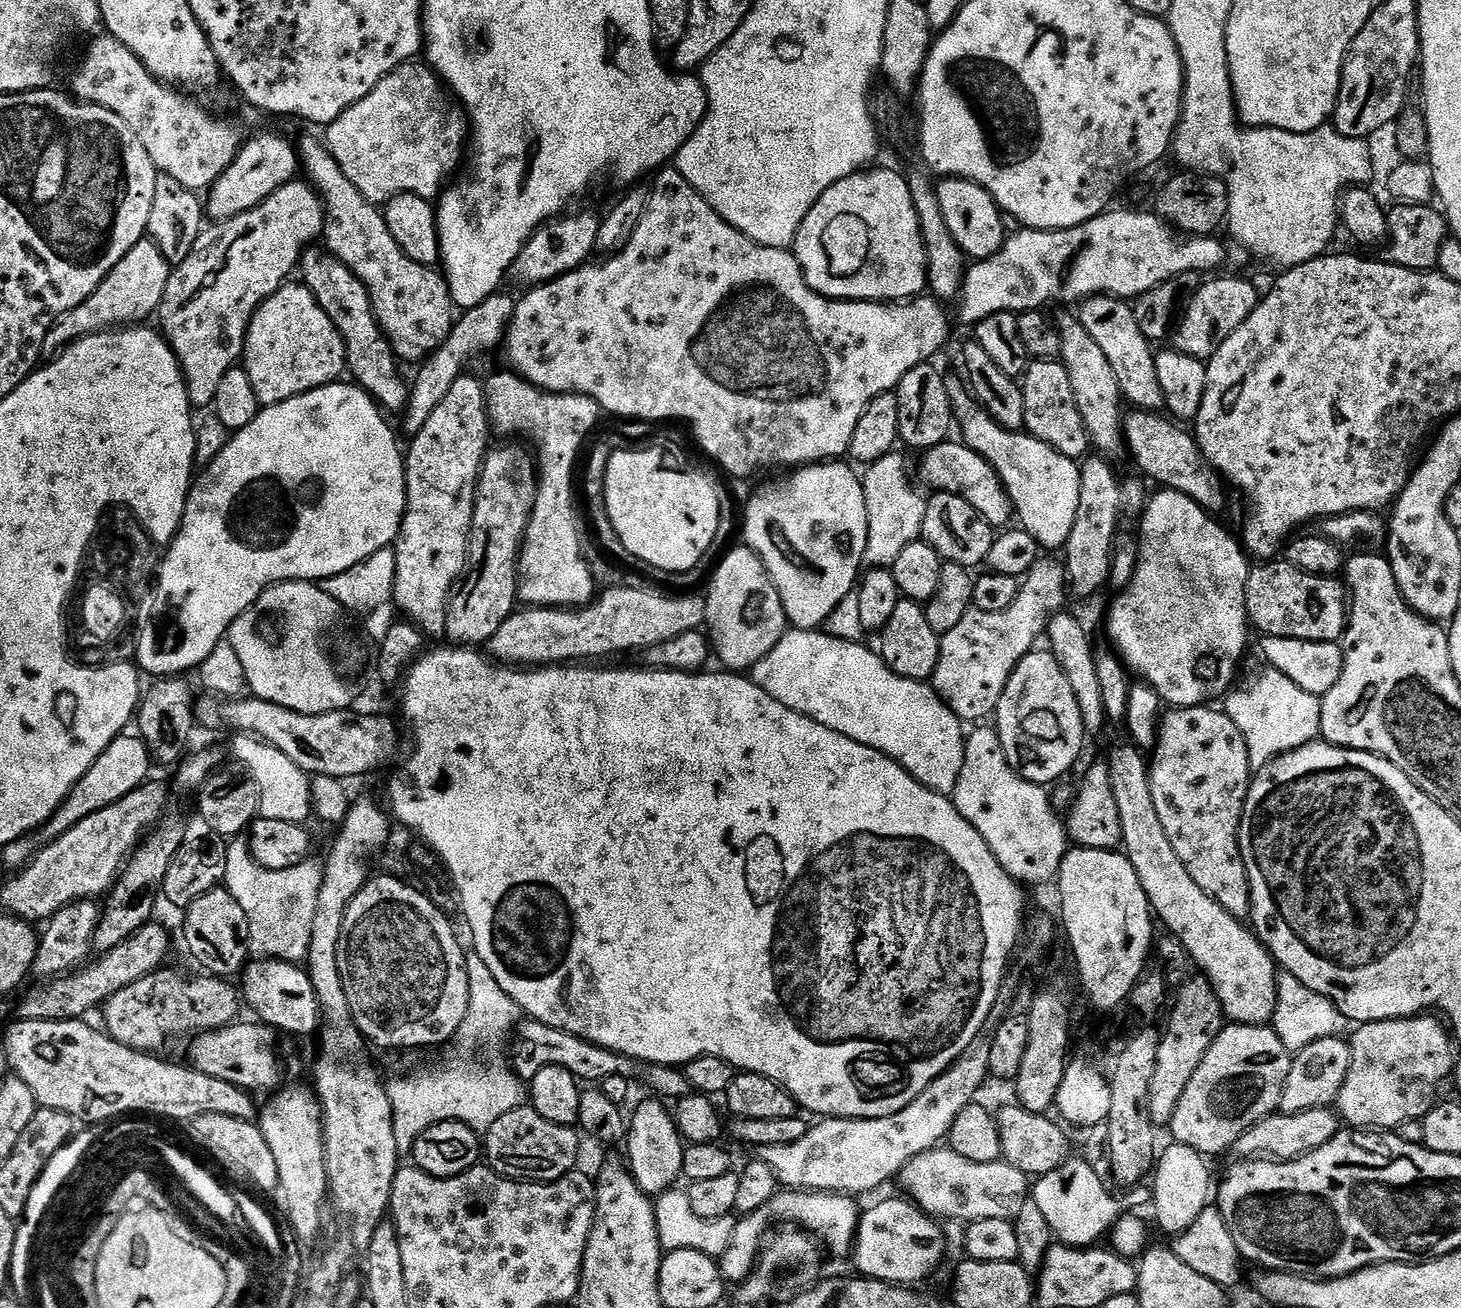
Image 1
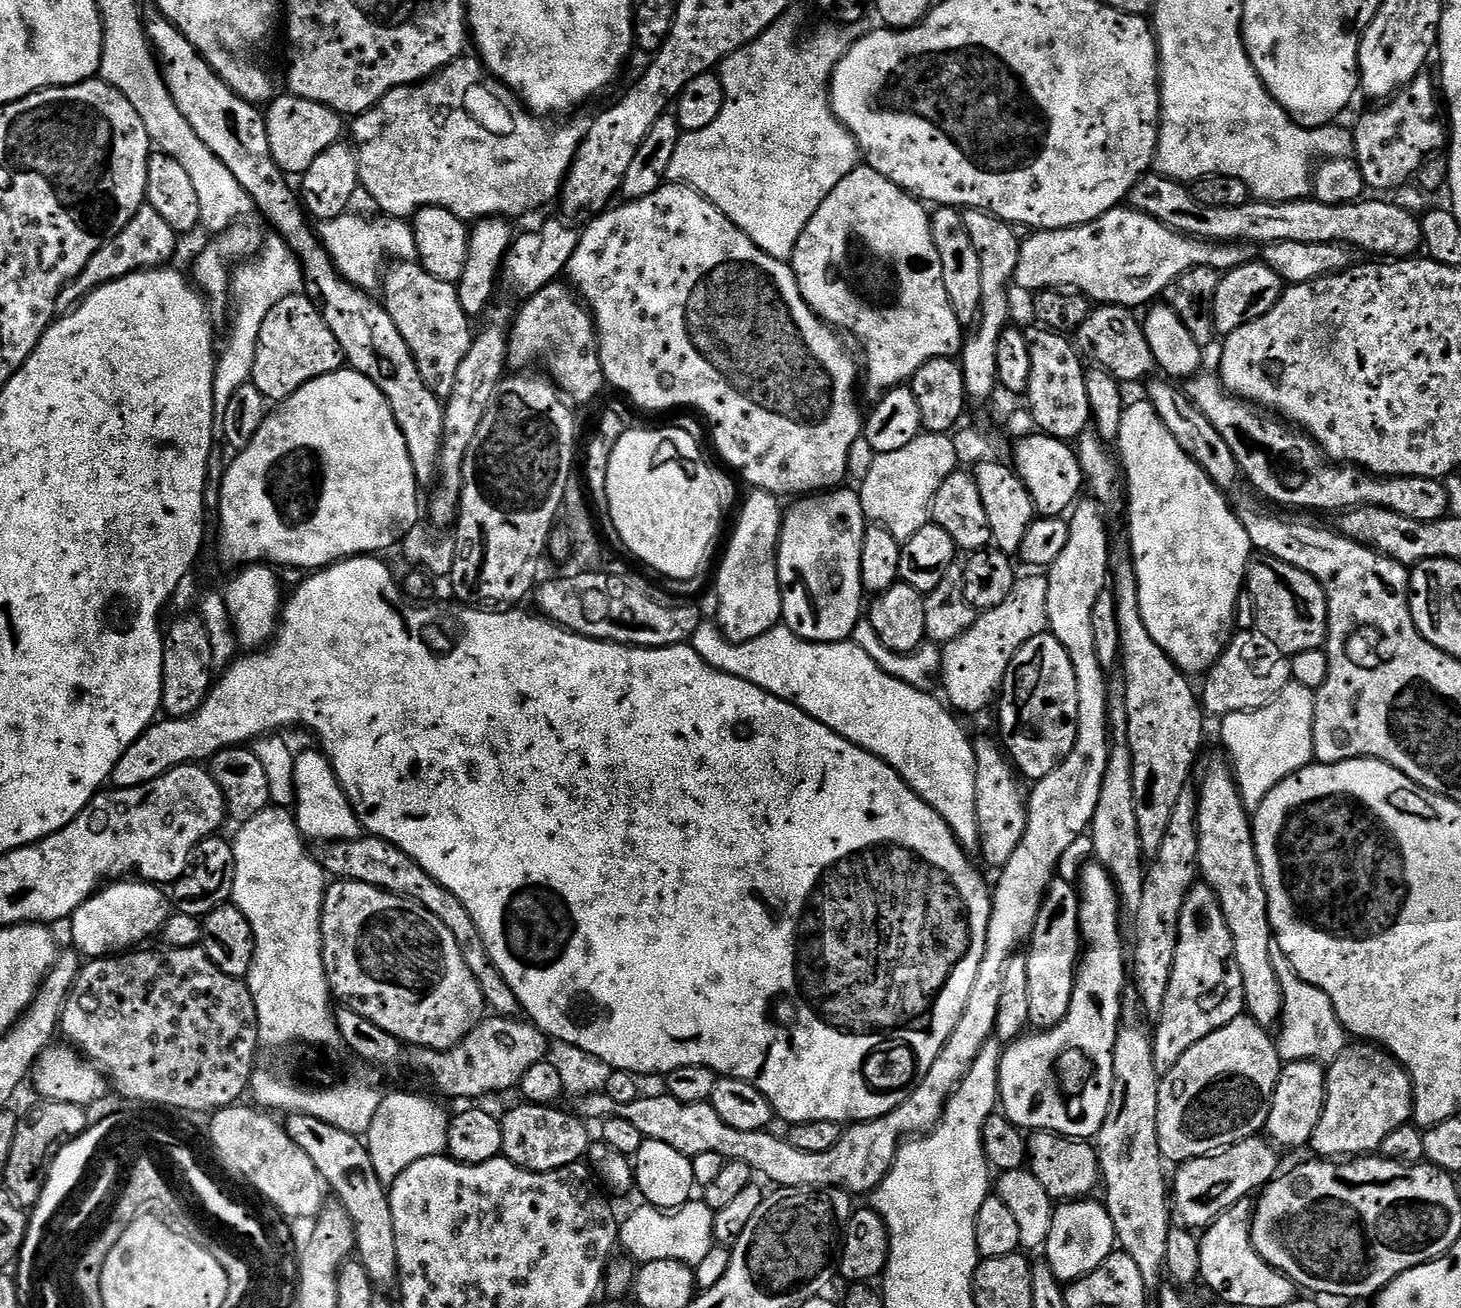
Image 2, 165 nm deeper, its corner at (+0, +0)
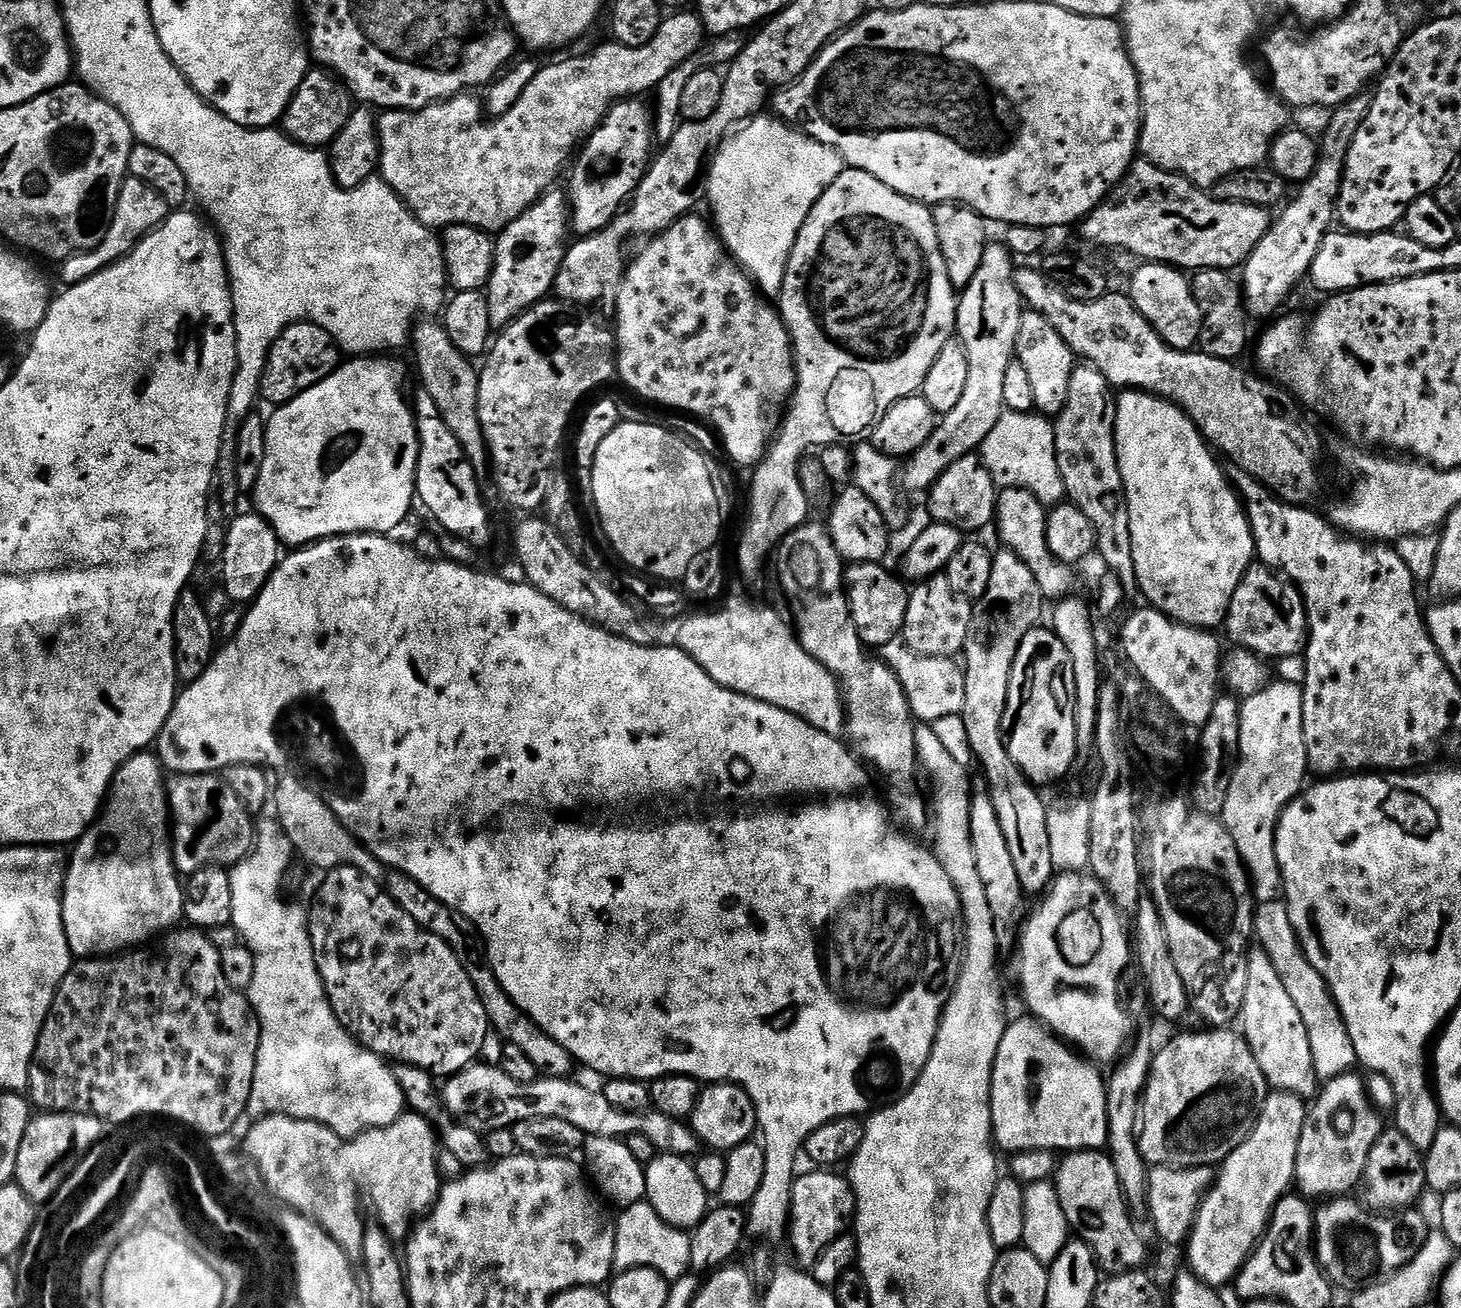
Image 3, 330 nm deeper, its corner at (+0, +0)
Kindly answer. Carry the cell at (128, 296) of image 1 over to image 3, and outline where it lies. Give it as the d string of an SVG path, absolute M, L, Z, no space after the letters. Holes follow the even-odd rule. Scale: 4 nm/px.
M129 176L118 194L118 206L114 210L110 230L106 230L106 238L102 238L98 246L85 252L77 252L75 256L69 256L63 261L61 268L64 269L60 272L61 278L65 280L63 283L68 286L81 284L83 280L98 274L111 264L117 264L119 260L129 256L150 233L159 228L169 214L170 209L166 198L162 198L162 194L154 190L154 186L150 186L142 178Z

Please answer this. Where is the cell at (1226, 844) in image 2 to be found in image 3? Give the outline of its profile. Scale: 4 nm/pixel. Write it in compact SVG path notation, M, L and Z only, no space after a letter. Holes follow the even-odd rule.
M1259 946L1248 950L1246 998L1240 1007L1238 1024L1241 1024L1244 1041L1250 1046L1254 1062L1258 1062L1269 1089L1305 1098L1317 1095L1314 1054L1310 1050L1306 1022L1302 1022L1302 1014L1298 1014L1298 1006L1294 1006L1294 998L1290 998L1274 962L1270 962L1266 950Z

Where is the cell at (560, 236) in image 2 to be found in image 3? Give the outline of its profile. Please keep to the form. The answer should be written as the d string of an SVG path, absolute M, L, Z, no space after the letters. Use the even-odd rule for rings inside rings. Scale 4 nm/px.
M629 98L613 104L604 123L583 141L571 165L572 181L566 187L566 195L570 205L570 228L577 237L601 232L625 211L648 170L654 156L653 113L644 102L640 98Z

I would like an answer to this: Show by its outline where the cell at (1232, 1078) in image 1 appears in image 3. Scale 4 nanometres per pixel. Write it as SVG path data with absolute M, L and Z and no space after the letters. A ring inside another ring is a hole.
M1204 1030L1176 1036L1152 1058L1148 1085L1142 1101L1142 1127L1138 1132L1144 1163L1165 1168L1202 1168L1219 1165L1256 1128L1262 1106L1269 1094L1268 1083L1254 1062L1254 1054L1239 1031Z

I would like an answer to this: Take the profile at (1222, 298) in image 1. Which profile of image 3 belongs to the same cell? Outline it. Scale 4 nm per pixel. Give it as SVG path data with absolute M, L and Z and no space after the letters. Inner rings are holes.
M1361 94L1341 104L1329 115L1332 117L1324 128L1324 137L1318 140L1320 161L1316 164L1314 174L1310 174L1310 178L1299 185L1297 192L1300 193L1283 205L1284 213L1273 219L1266 238L1258 242L1250 258L1242 265L1244 307L1249 317L1271 317L1274 314L1271 312L1276 311L1295 290L1296 283L1311 273L1314 254L1318 252L1324 235L1333 227L1334 198L1340 194L1346 154L1354 142L1358 126L1362 126L1362 118L1368 113L1369 103L1369 97Z

